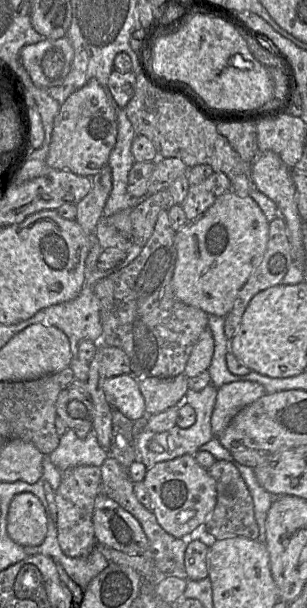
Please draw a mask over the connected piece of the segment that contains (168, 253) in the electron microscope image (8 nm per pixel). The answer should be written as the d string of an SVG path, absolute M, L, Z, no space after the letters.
M168 210L159 213L152 236L139 256L127 266L99 280L94 293L100 302L102 336L99 345L122 349L130 360L131 373L138 380L146 377L175 377L184 373L190 353L200 334L208 326L208 314L176 298L172 289L172 276L176 262L175 230Z

